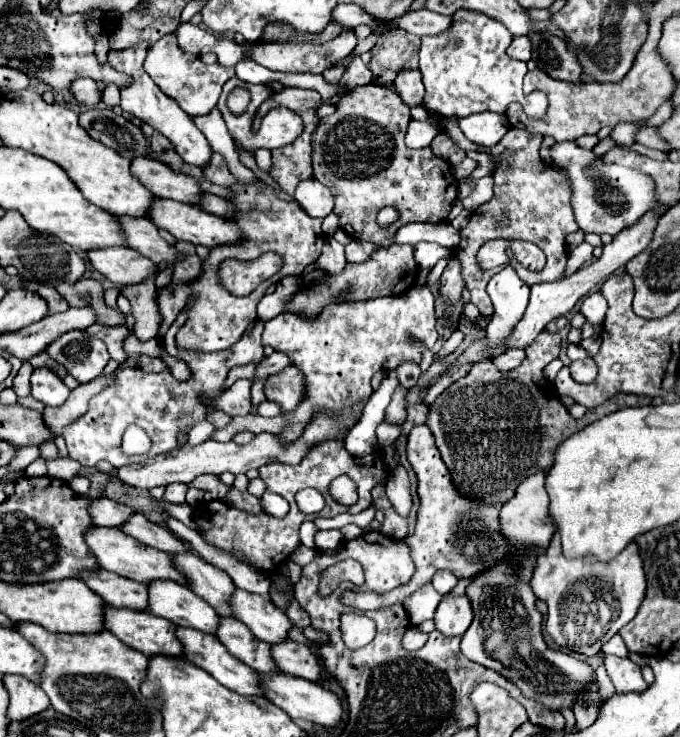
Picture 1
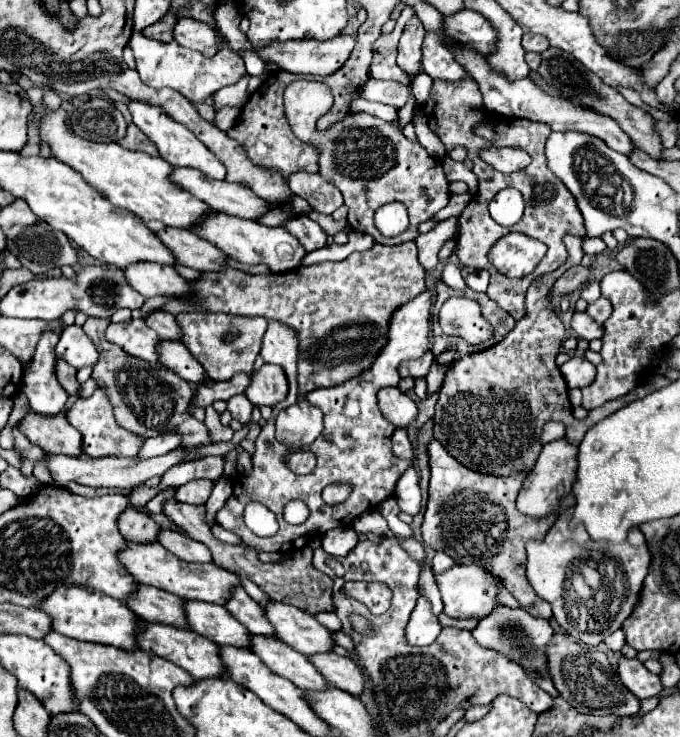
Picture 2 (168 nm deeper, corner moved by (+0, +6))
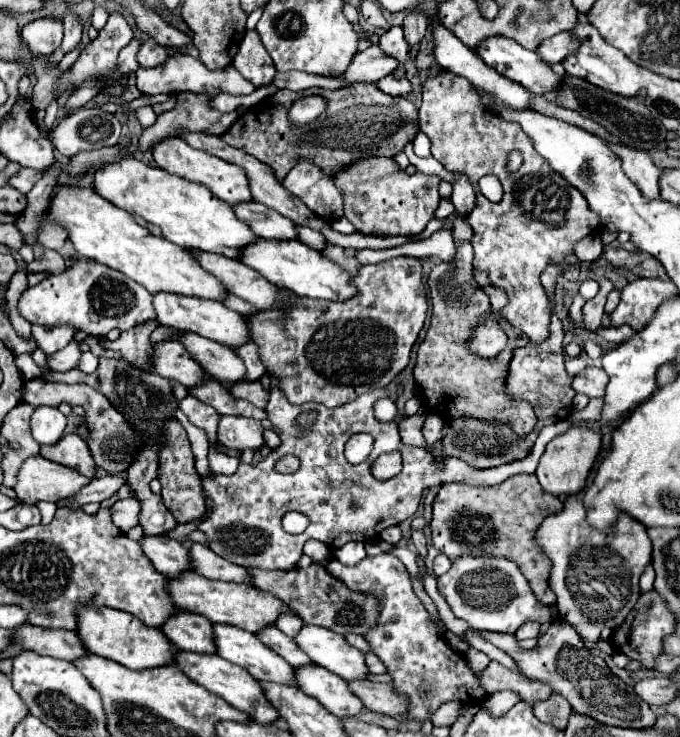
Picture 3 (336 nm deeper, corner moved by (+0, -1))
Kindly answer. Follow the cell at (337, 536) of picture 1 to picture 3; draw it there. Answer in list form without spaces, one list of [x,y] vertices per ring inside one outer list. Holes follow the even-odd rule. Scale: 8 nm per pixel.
[[[347,543],[341,549],[335,549],[333,553],[335,553],[337,561],[343,563],[343,565],[355,565],[355,563],[359,563],[367,555],[363,543]]]

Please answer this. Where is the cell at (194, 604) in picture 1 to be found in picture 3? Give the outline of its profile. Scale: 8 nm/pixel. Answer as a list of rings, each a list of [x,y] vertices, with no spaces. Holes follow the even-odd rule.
[[[213,625],[213,631],[215,631],[217,653],[223,659],[227,659],[227,661],[231,661],[235,665],[241,665],[257,681],[271,681],[271,683],[279,683],[279,685],[293,685],[293,687],[297,687],[295,669],[281,655],[271,651],[267,645],[263,645],[253,633],[247,633],[247,631],[239,629],[239,627],[233,627],[233,625]]]

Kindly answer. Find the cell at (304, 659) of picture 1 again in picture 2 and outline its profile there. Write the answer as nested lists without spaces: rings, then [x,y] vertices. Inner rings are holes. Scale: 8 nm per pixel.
[[[335,652],[311,654],[307,658],[311,658],[311,664],[317,666],[317,670],[327,678],[331,686],[353,696],[359,696],[363,692],[363,672],[353,658],[343,658]]]

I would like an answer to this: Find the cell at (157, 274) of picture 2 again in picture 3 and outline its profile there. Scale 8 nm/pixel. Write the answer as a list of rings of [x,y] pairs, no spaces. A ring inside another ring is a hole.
[[[157,293],[153,297],[153,305],[155,305],[155,311],[159,315],[159,323],[165,327],[197,333],[197,335],[211,339],[211,341],[217,341],[229,349],[237,349],[239,345],[253,341],[249,325],[243,319],[243,315],[227,309],[223,303],[197,299],[197,297],[185,297],[185,295],[173,295],[173,293]]]

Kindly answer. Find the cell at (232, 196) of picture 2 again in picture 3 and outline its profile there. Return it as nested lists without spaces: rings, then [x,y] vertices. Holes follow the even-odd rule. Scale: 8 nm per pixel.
[[[255,201],[241,203],[241,205],[235,205],[233,211],[263,239],[277,239],[277,241],[299,239],[295,223],[291,219],[275,213],[273,209],[261,203],[255,203]]]

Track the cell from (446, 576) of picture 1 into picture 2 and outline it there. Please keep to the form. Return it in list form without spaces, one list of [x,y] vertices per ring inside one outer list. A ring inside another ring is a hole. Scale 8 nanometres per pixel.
[[[437,552],[437,554],[433,556],[431,564],[433,564],[433,572],[435,572],[435,574],[441,574],[441,572],[449,570],[455,562],[453,562],[453,558],[451,558],[449,554],[445,554],[445,552]]]

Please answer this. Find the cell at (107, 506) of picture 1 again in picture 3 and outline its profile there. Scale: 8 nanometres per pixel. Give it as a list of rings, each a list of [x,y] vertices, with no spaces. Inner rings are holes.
[[[163,535],[159,537],[143,537],[141,539],[141,547],[147,553],[147,557],[151,559],[153,567],[163,573],[169,579],[181,577],[183,573],[191,571],[191,555],[189,549],[173,539],[167,539]]]

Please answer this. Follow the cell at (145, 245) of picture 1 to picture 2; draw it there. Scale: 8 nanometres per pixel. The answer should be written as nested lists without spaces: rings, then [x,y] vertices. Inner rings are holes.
[[[163,228],[157,232],[159,240],[175,254],[177,264],[185,264],[193,270],[221,270],[225,254],[211,246],[207,240],[195,236],[191,230],[183,228]]]

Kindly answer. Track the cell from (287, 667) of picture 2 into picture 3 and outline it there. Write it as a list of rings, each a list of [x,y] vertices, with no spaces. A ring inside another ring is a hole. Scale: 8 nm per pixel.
[[[319,665],[299,667],[295,669],[295,675],[299,689],[315,697],[325,709],[329,709],[337,717],[357,715],[365,707],[363,701],[359,701],[355,693],[351,693],[349,683],[345,679]]]

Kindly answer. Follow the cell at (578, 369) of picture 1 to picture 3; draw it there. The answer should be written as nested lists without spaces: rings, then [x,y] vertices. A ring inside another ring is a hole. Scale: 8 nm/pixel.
[[[587,367],[573,379],[573,389],[577,393],[587,395],[589,399],[593,397],[603,397],[605,385],[607,385],[607,373],[601,367]]]

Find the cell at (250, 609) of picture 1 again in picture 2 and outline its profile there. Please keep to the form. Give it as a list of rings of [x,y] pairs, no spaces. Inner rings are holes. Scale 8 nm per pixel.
[[[267,600],[261,606],[265,618],[271,622],[275,636],[301,654],[329,652],[333,648],[331,632],[321,626],[311,614],[283,602]]]

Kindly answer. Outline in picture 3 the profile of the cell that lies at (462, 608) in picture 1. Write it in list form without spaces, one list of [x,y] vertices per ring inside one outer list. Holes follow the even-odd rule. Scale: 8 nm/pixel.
[[[459,557],[453,561],[453,567],[437,579],[437,585],[455,617],[467,621],[469,627],[477,631],[515,633],[529,621],[549,623],[559,617],[555,605],[547,607],[537,601],[519,565],[507,557]]]

